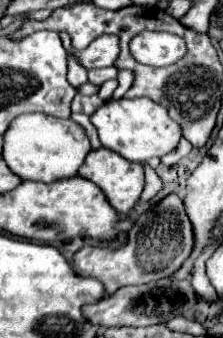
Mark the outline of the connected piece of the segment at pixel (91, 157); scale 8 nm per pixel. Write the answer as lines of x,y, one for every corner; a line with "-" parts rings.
108,148
90,150
78,174
92,180
120,214
126,214
136,204
144,188
142,164
128,162

